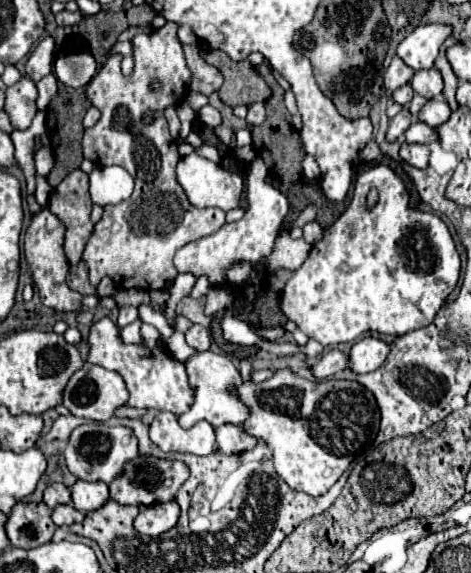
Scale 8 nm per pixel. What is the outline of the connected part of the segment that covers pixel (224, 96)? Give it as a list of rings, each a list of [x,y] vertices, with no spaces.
[[[212,50],[204,58],[208,64],[218,68],[224,76],[224,84],[218,90],[220,100],[228,106],[254,104],[268,100],[268,84],[254,72],[250,62],[234,62],[222,50]]]

